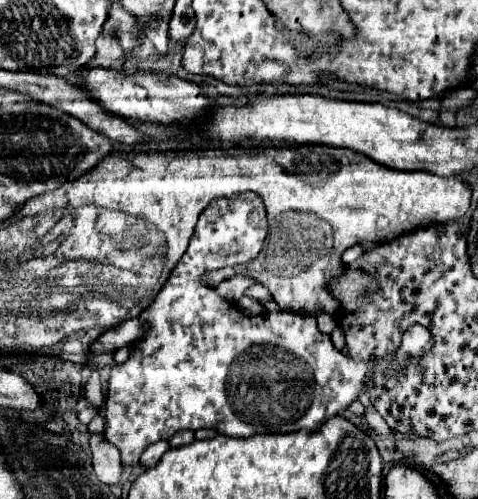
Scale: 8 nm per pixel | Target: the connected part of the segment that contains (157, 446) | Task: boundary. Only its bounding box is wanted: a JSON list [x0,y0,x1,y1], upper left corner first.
[142,441,170,467]

